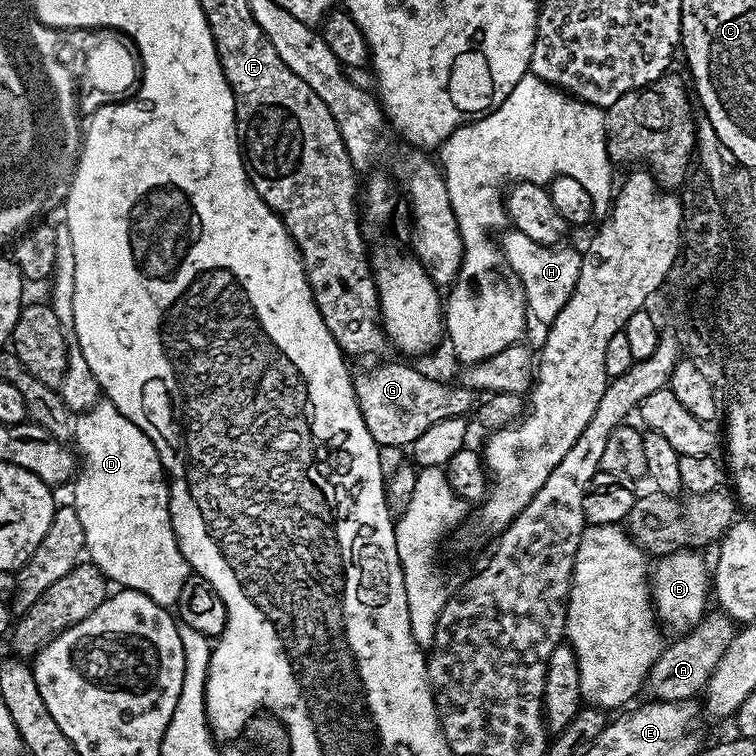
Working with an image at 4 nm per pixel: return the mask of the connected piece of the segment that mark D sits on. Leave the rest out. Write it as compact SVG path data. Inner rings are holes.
M102 398L87 412L76 416L75 447L82 457L82 469L75 477L76 489L71 503L76 509L82 530L86 530L86 556L113 585L138 590L148 598L154 598L163 608L171 609L182 594L182 586L188 580L190 569L172 529L168 509L168 481L164 464L150 438L126 414L118 410L106 398Z

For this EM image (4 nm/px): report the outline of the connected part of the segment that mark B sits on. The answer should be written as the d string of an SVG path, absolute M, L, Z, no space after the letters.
M696 550L669 552L655 561L650 572L652 606L656 610L657 621L667 631L669 628L676 638L698 627L710 608L710 564L700 556L703 555Z

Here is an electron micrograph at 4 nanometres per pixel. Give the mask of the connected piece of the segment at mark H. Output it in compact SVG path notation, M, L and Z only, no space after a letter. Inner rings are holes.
M515 230L505 231L504 234L498 240L500 250L504 254L504 261L522 282L531 319L541 320L544 326L551 326L554 318L558 318L562 306L570 302L570 294L574 294L580 273L581 253L572 248L564 248L565 246L533 242L526 238L526 234Z

